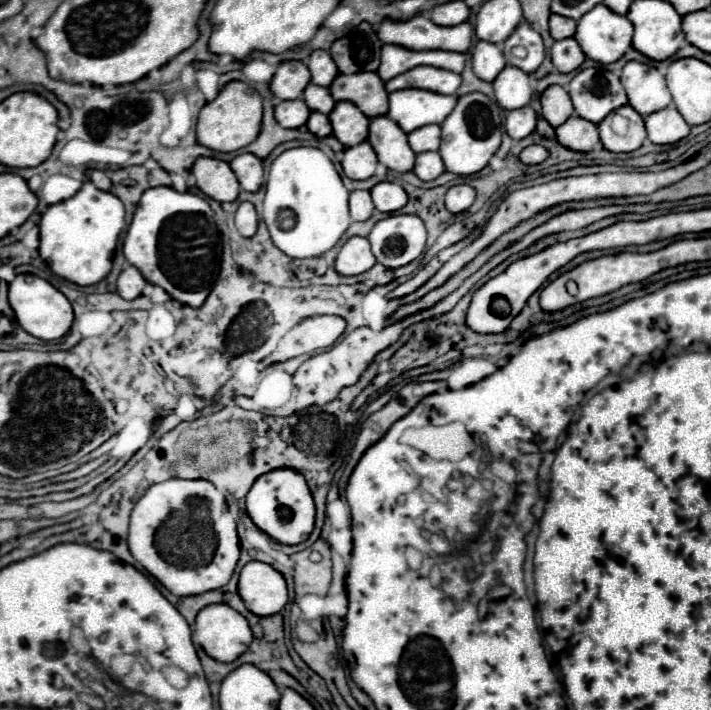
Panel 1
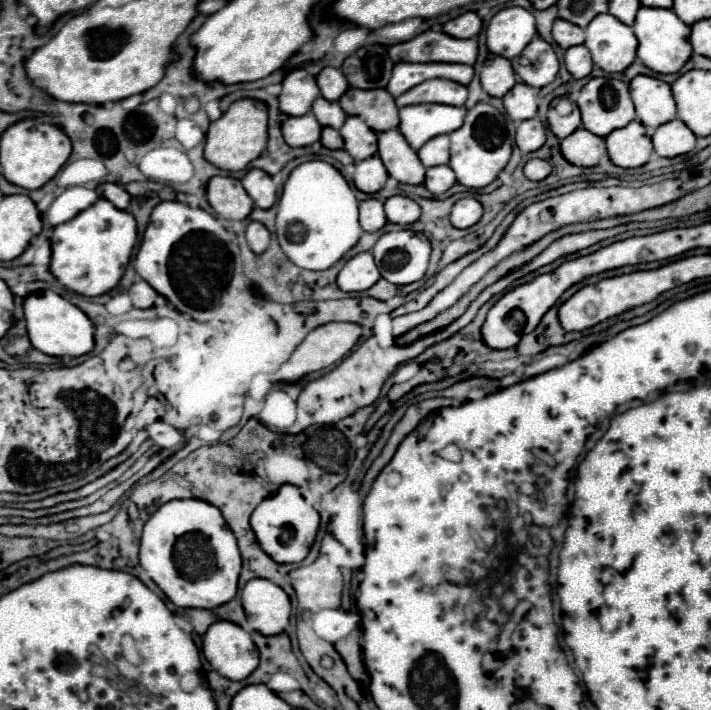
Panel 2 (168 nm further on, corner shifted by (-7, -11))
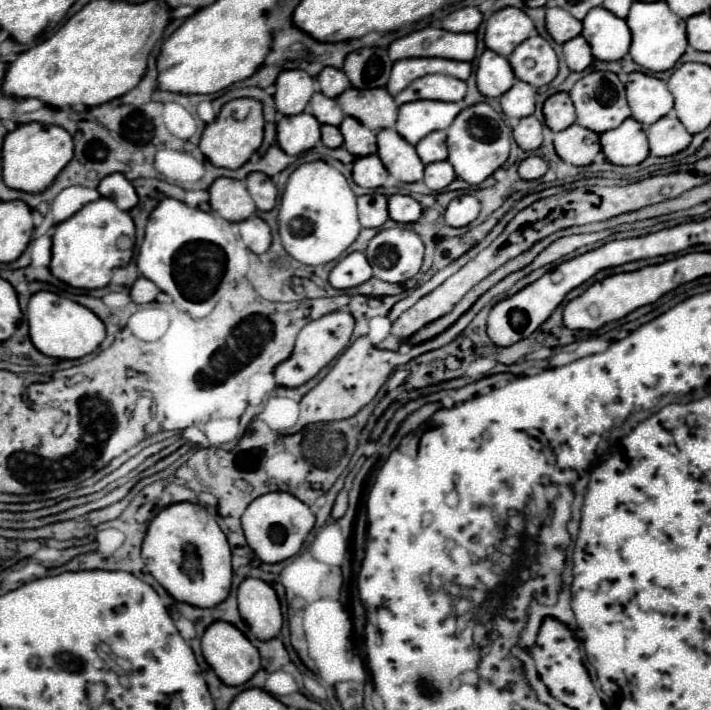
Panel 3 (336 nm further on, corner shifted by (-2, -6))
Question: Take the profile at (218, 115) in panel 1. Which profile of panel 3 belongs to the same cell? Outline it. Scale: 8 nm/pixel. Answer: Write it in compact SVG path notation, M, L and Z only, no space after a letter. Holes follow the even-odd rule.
M235 98L235 100L227 102L221 108L215 122L205 128L199 148L213 166L235 170L235 168L241 168L251 158L253 152L257 152L261 142L263 142L261 102L253 100L253 98Z

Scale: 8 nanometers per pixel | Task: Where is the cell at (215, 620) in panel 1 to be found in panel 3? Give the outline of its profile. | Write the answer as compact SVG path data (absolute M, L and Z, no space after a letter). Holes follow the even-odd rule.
M213 622L205 630L205 634L201 638L201 648L203 648L203 656L209 662L209 666L215 670L215 674L227 686L241 686L241 684L245 684L261 668L261 660L259 660L257 648L247 640L247 636L243 636L241 630L237 630L229 622Z

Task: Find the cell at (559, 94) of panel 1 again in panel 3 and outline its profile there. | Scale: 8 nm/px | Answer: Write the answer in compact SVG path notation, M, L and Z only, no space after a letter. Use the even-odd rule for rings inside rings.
M565 92L549 96L543 104L543 114L545 114L545 124L553 132L565 130L567 126L571 126L575 122L575 106L573 106L569 94L565 94Z

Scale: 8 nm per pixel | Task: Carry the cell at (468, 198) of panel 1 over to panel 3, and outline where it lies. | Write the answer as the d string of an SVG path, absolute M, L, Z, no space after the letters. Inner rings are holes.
M463 194L449 202L445 212L445 222L447 226L455 226L455 228L469 226L479 216L479 210L481 210L479 200L471 194Z

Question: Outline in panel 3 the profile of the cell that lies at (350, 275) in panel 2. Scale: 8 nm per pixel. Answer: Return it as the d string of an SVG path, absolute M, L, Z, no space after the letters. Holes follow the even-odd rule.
M351 252L329 274L329 284L339 290L355 288L371 278L371 266L363 252Z

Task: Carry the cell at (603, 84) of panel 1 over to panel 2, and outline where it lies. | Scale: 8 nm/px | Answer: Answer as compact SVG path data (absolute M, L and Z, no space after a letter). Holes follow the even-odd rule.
M614 77L590 79L580 89L576 103L582 113L582 127L600 137L626 127L636 117L628 85Z

